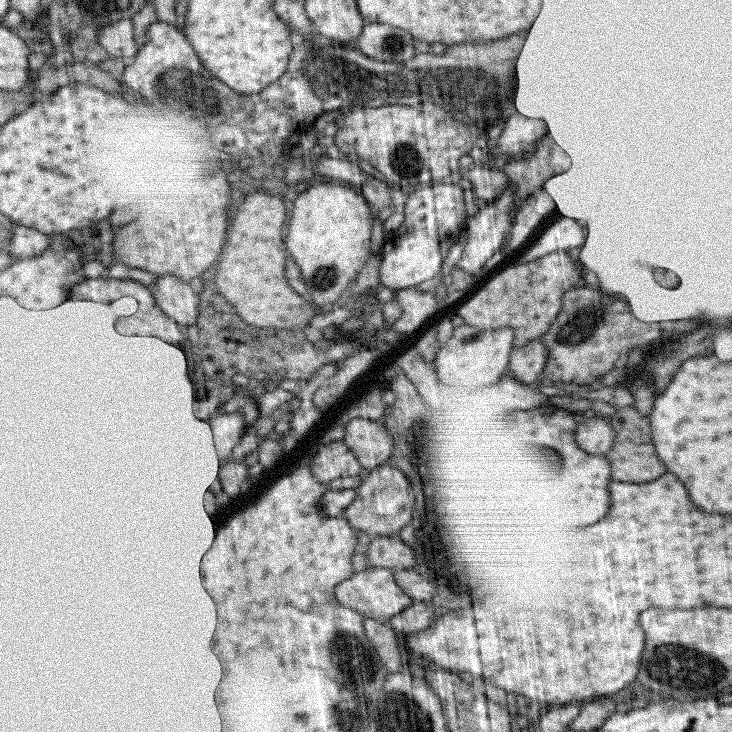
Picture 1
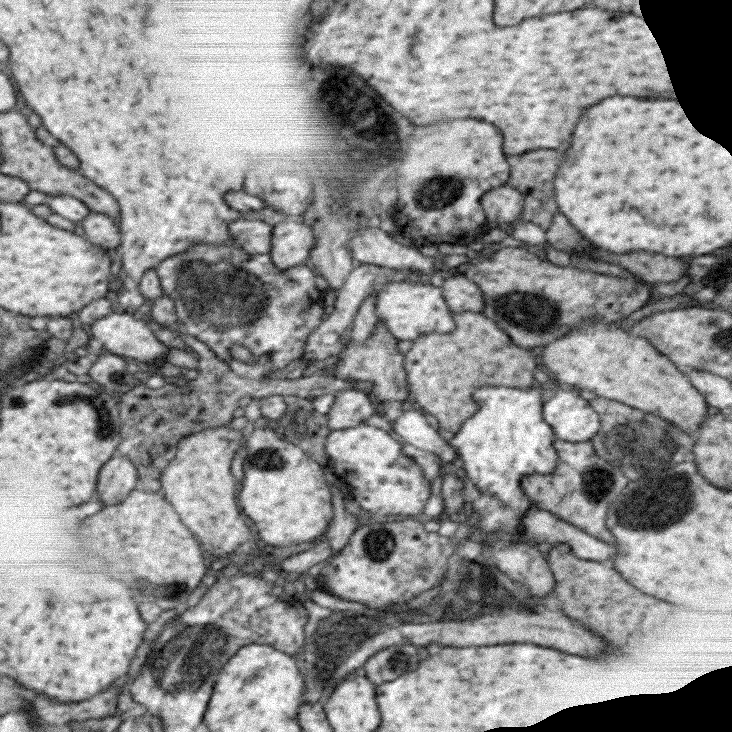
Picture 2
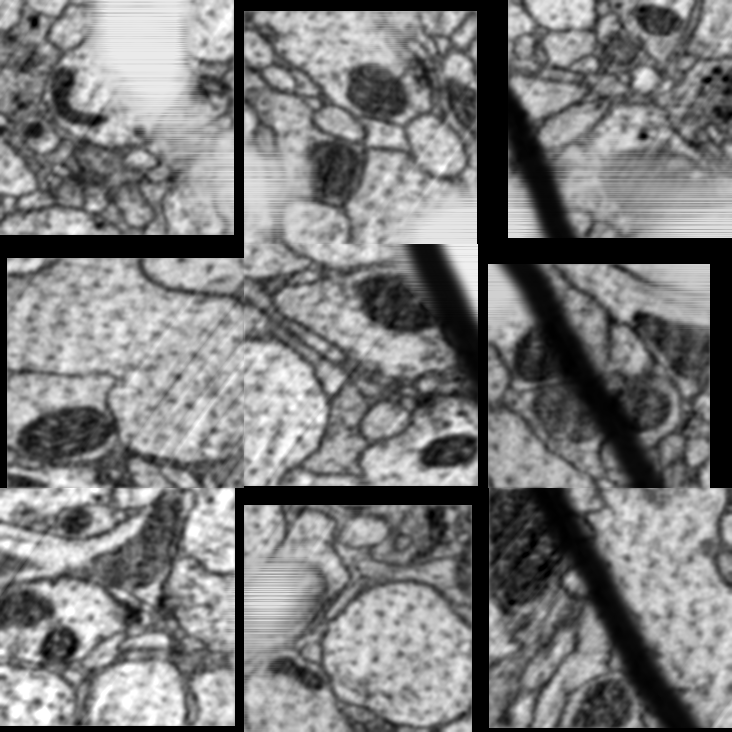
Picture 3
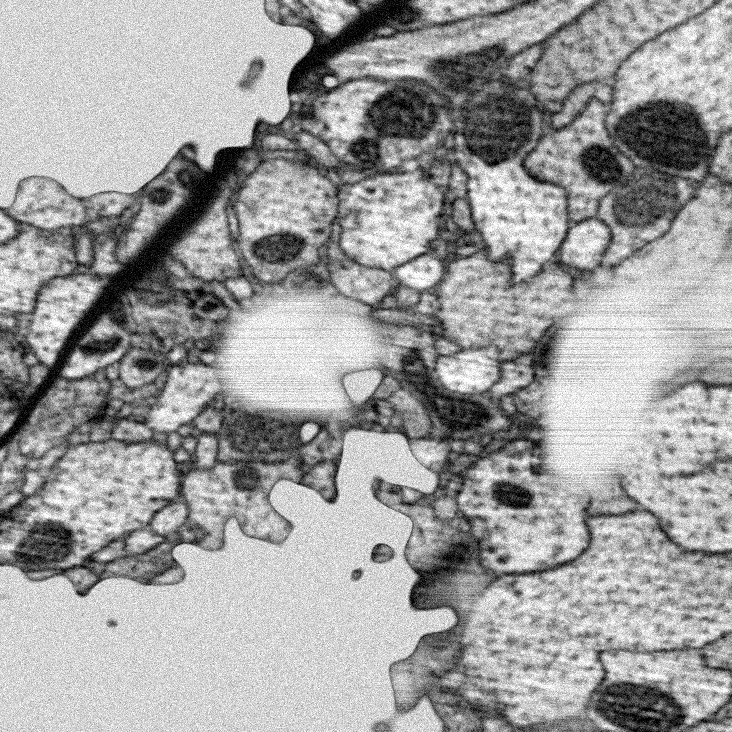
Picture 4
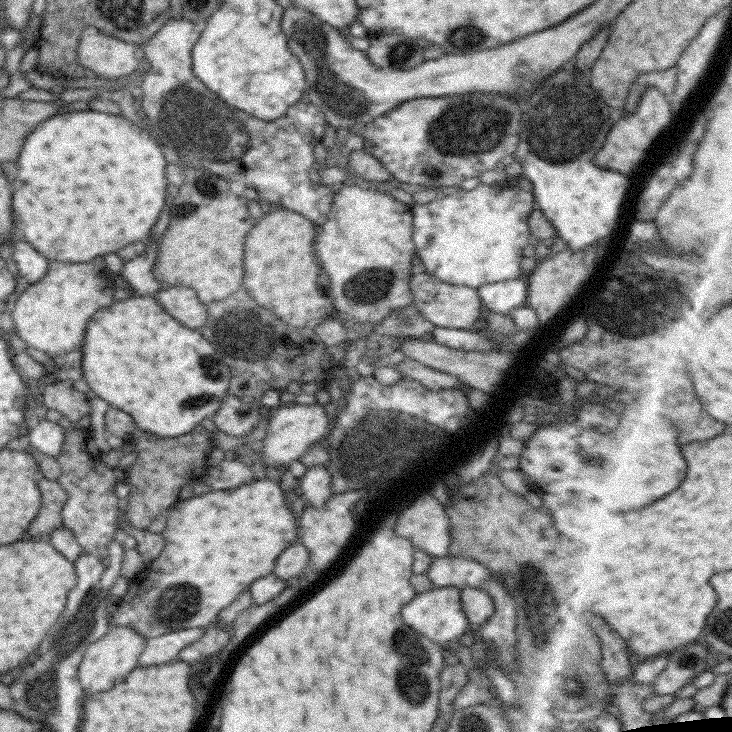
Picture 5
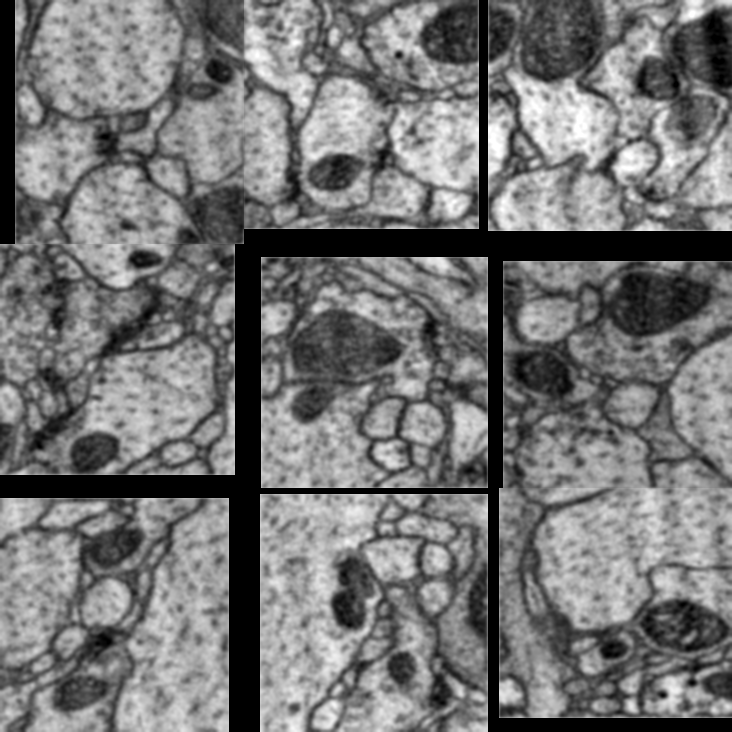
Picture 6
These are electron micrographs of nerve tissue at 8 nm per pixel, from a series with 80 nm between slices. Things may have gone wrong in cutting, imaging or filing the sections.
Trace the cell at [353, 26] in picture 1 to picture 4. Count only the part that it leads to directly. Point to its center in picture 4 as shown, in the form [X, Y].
[327, 2]

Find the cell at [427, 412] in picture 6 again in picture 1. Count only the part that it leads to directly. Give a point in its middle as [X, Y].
[369, 442]

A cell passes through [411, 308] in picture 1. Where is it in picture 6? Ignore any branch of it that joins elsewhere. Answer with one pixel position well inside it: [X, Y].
[394, 197]

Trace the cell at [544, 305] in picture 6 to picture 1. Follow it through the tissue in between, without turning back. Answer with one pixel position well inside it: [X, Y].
[473, 359]

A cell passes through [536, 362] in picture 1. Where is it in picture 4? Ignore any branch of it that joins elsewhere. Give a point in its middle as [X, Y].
[515, 374]

